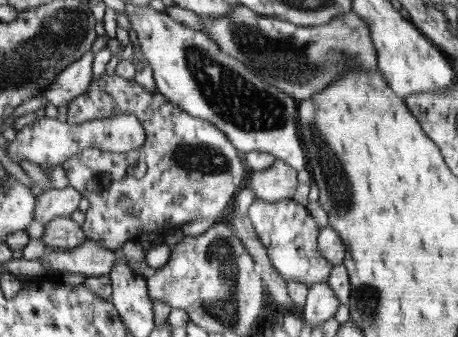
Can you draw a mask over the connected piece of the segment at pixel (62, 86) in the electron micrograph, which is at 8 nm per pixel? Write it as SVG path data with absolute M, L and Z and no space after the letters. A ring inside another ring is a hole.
M85 53L81 60L70 64L64 72L56 78L50 88L44 90L39 97L45 100L46 105L59 107L71 102L79 95L87 92L92 83L93 53Z

